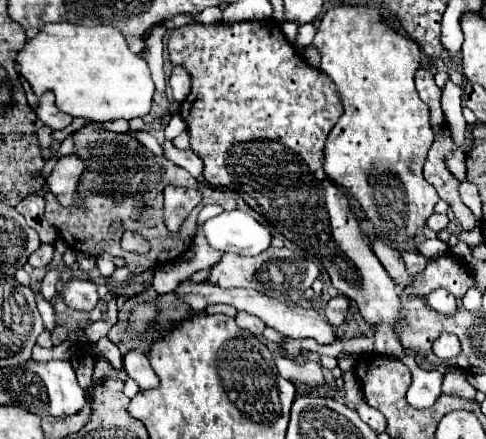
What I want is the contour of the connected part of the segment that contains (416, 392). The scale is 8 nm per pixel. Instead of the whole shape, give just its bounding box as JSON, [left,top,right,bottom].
[401,357,443,409]

